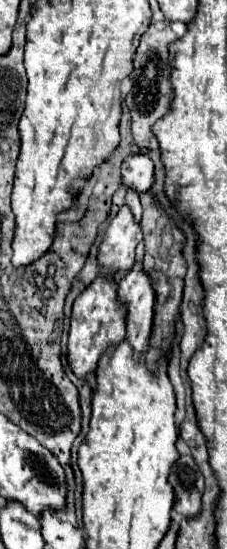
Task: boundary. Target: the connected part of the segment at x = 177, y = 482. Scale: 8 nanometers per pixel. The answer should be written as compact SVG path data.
M180 455L168 477L174 489L174 509L184 517L194 517L202 511L204 477L190 455Z

